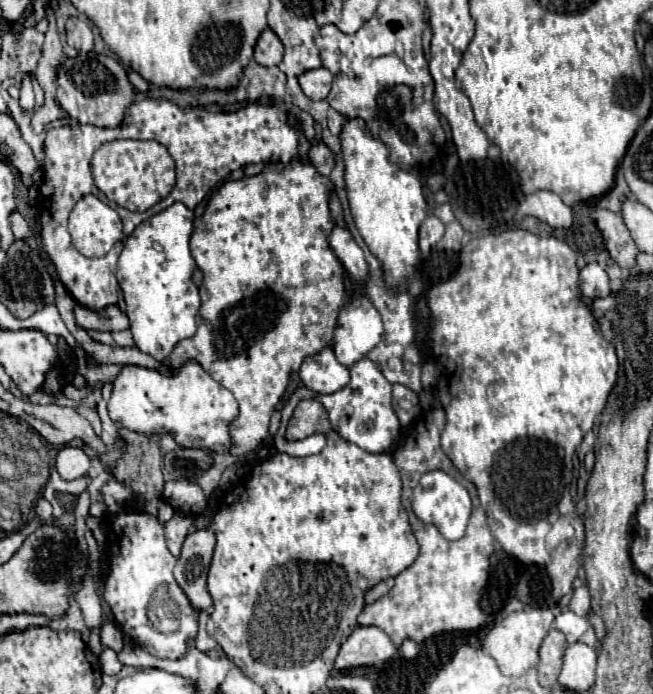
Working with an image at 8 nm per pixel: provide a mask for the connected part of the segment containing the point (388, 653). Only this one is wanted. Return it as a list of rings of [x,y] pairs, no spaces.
[[[356,627],[354,633],[340,647],[340,653],[336,657],[336,669],[386,663],[396,653],[398,649],[380,627]]]

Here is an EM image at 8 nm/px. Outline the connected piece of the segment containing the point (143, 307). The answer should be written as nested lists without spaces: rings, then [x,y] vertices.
[[[174,203],[154,217],[142,221],[124,241],[118,257],[118,283],[126,299],[126,315],[136,347],[166,361],[180,339],[196,333],[196,315],[200,309],[198,287],[192,281],[196,263],[190,253],[190,235],[194,229],[194,213],[182,203]]]

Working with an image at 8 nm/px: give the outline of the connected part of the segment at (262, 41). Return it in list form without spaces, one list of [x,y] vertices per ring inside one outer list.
[[[264,29],[256,43],[256,49],[254,49],[256,63],[264,65],[264,67],[272,67],[272,65],[281,63],[282,55],[284,55],[282,41],[276,37],[276,33],[272,29]]]

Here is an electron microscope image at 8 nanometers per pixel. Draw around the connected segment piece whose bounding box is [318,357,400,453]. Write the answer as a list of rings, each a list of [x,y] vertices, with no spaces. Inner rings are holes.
[[[368,357],[360,359],[350,367],[350,383],[332,393],[332,395],[318,395],[318,401],[328,411],[332,427],[350,443],[358,445],[368,453],[384,453],[390,449],[392,441],[400,433],[400,421],[392,407],[392,385],[386,381],[382,371],[372,363]]]

